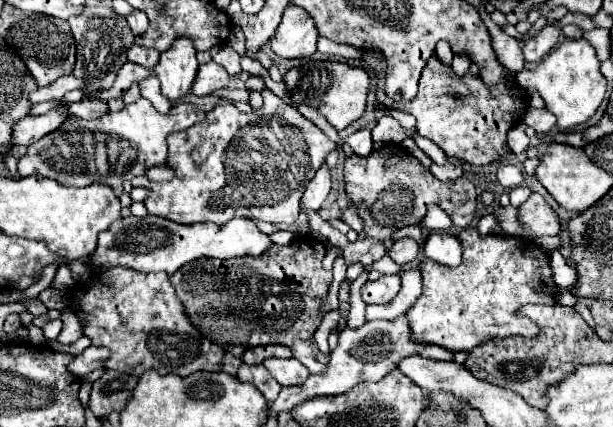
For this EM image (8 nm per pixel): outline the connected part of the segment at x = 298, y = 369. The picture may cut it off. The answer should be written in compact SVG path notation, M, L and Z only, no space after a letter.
M269 357L263 361L263 365L275 377L275 381L281 385L301 385L309 377L309 369L293 357L291 359Z

